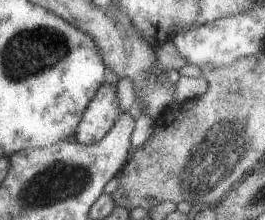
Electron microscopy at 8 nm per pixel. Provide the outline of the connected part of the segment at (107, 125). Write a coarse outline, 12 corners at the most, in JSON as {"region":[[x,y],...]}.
{"region":[[106,82],[77,127],[80,144],[96,144],[124,111],[117,86]]}

